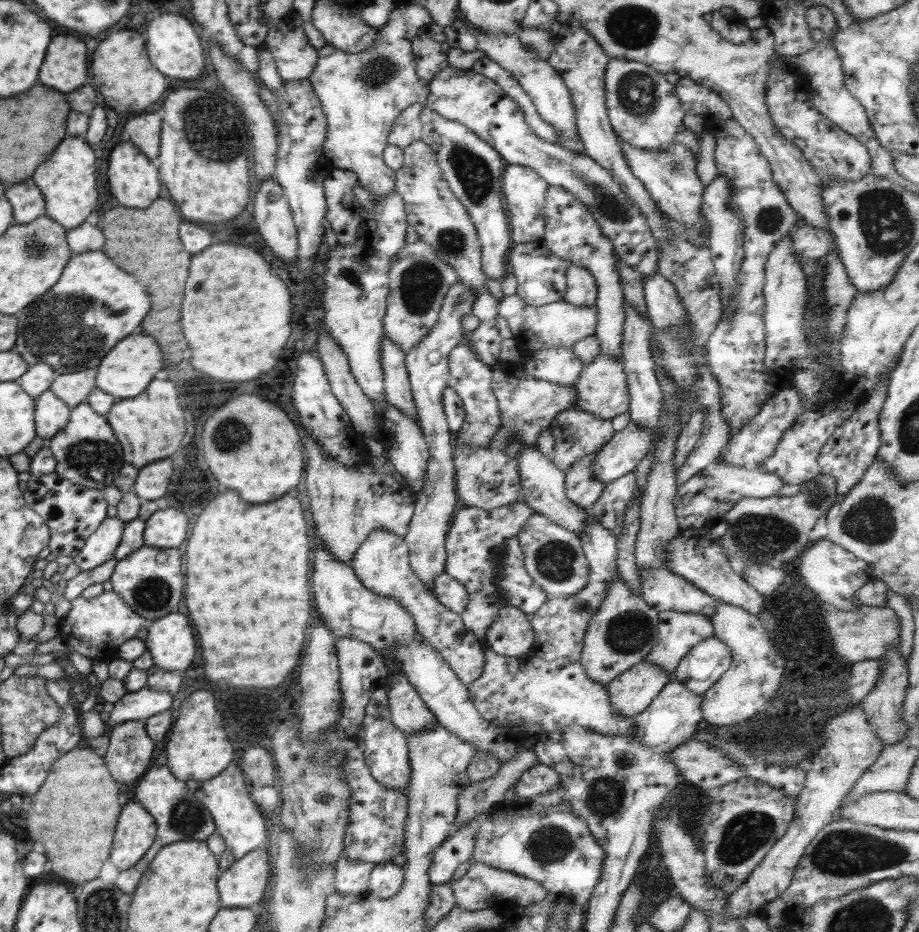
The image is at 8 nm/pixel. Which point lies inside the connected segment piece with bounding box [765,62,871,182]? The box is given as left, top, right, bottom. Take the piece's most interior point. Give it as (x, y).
(832, 152)

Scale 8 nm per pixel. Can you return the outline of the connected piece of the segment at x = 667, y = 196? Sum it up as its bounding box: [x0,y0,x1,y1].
[618,138,708,246]

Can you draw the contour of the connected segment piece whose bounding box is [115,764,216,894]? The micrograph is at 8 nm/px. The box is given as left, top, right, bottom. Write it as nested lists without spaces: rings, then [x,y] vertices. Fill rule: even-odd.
[[[154,765],[150,767],[138,780],[136,786],[136,801],[154,817],[157,826],[156,839],[144,857],[133,868],[120,871],[115,880],[116,888],[124,894],[132,894],[138,886],[142,870],[146,870],[154,856],[172,842],[194,840],[206,842],[212,834],[216,833],[214,820],[208,809],[194,796],[184,781],[178,780],[167,765]]]

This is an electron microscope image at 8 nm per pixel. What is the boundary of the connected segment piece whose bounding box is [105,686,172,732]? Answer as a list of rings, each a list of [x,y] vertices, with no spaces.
[[[148,686],[136,692],[127,691],[118,702],[114,703],[110,719],[105,723],[106,732],[110,732],[113,726],[121,722],[144,721],[154,714],[168,710],[170,706],[172,706],[170,693],[152,690]]]

